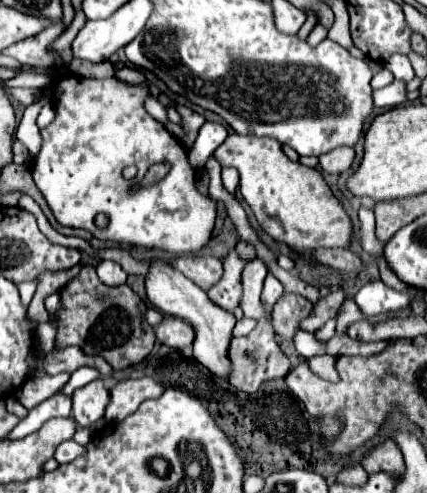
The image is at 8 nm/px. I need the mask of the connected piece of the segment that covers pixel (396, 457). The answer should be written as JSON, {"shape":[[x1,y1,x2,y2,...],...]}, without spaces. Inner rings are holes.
{"shape":[[385,439,381,443,377,443,375,447,371,447,363,459,361,459,361,467,367,473,375,473,375,471,391,471,397,473,399,477,405,471,405,463,403,463,403,455,399,451,399,447,391,441]]}

